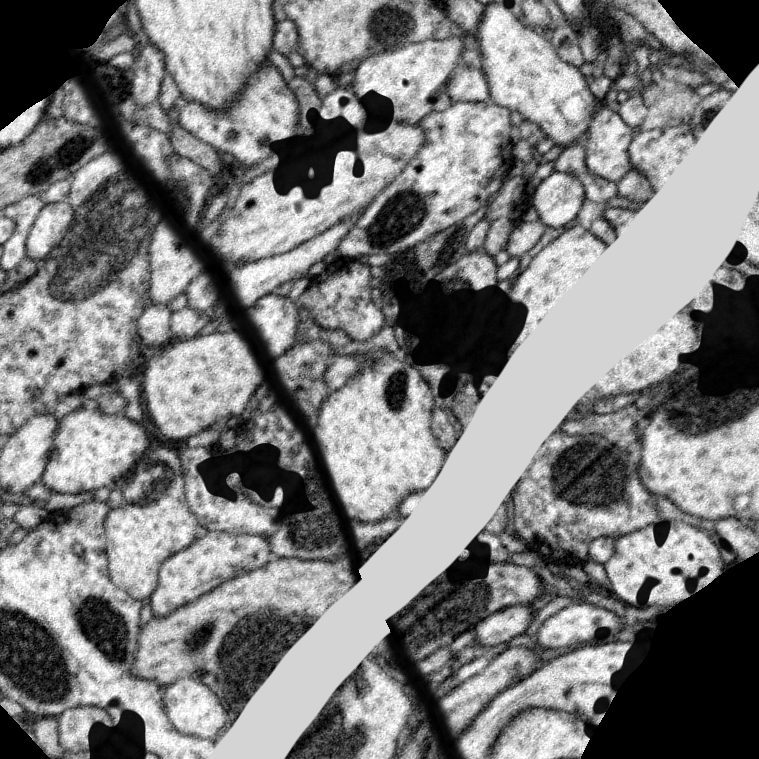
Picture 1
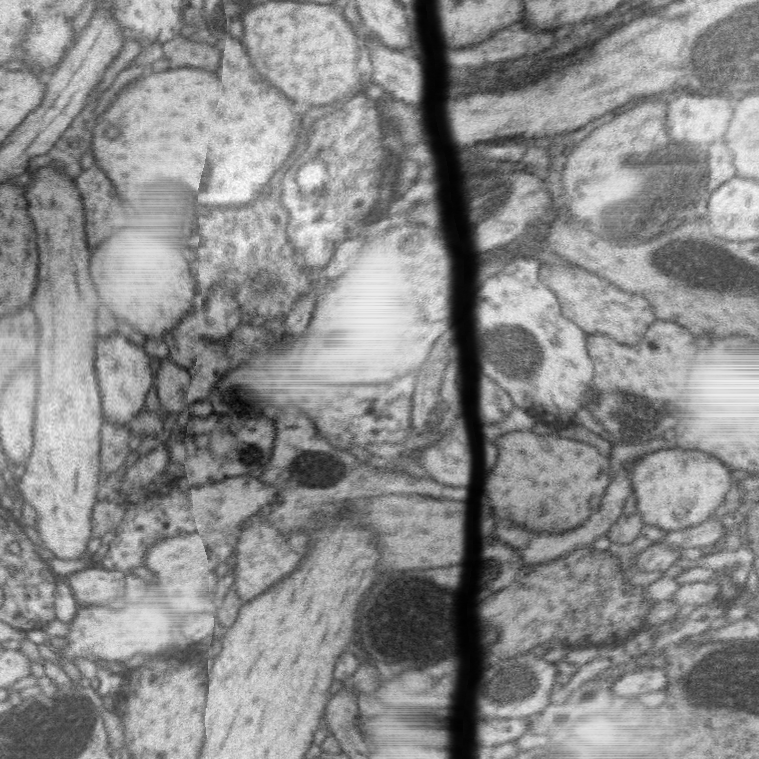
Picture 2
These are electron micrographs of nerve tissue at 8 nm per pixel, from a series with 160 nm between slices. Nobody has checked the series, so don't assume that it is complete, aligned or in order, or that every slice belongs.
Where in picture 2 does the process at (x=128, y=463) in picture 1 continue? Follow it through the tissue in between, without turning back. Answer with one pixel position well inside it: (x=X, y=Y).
(x=676, y=489)

